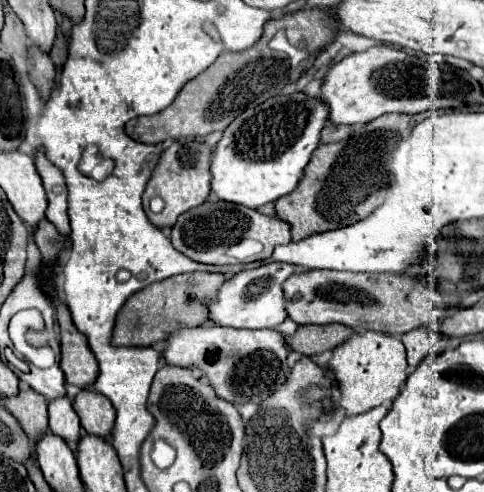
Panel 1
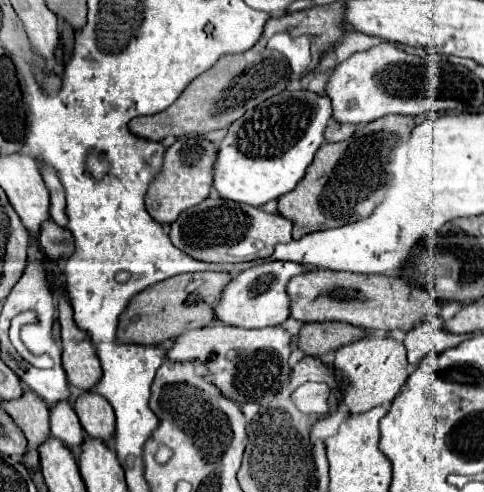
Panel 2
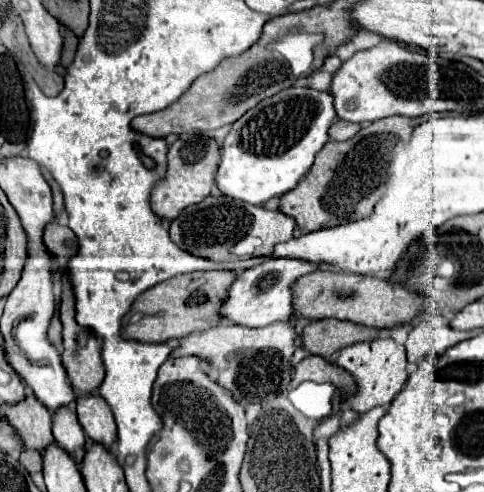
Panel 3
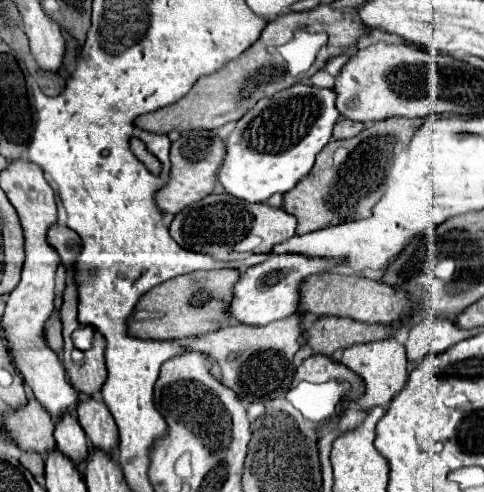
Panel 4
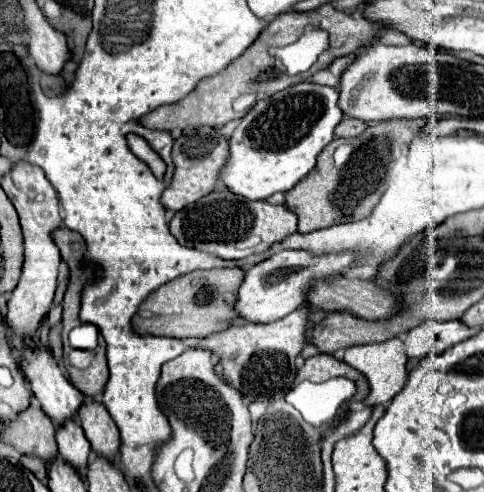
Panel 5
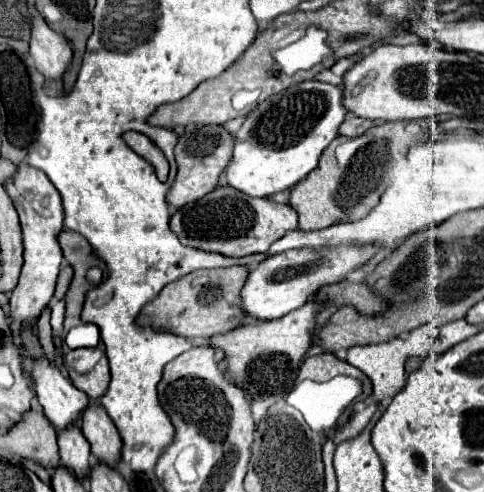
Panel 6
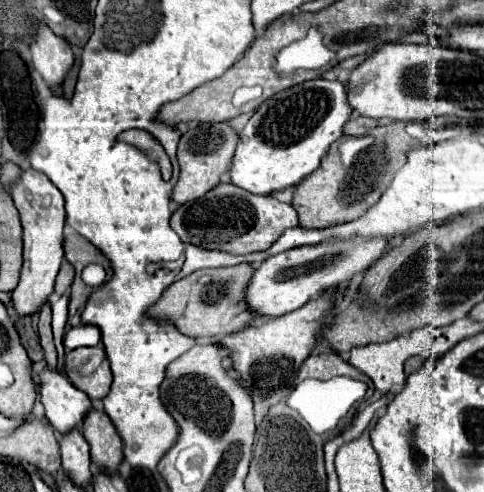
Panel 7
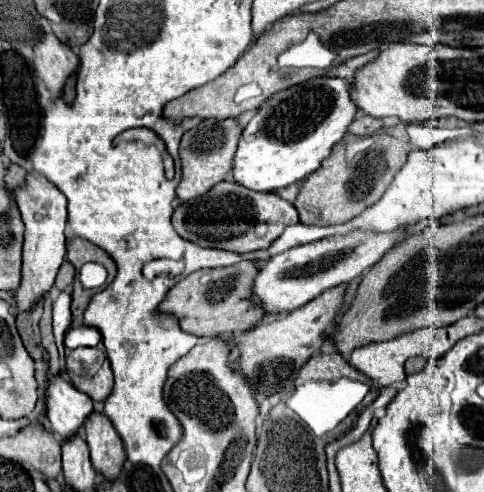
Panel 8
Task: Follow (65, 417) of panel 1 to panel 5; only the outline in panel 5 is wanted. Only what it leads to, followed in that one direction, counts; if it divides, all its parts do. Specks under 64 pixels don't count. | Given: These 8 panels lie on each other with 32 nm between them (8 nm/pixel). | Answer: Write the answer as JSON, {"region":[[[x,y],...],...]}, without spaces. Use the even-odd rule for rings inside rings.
{"region":[[[68,420],[64,428],[56,430],[56,442],[58,442],[58,454],[60,458],[70,464],[74,470],[84,472],[90,460],[90,442],[86,440],[78,420]]]}

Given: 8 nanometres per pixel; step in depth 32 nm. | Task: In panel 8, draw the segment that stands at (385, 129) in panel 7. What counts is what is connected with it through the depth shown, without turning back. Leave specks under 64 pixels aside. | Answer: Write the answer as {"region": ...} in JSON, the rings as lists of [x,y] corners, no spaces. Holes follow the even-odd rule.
{"region":[[[398,124],[398,126],[392,126],[392,128],[380,128],[380,132],[372,134],[368,140],[366,138],[358,138],[358,140],[364,140],[368,142],[368,150],[362,150],[358,152],[354,158],[346,158],[346,146],[348,142],[356,140],[354,136],[346,136],[344,142],[336,144],[336,148],[332,150],[332,156],[328,156],[328,160],[324,160],[324,164],[312,172],[304,186],[300,188],[300,194],[294,202],[296,210],[300,212],[300,222],[306,222],[306,224],[342,224],[344,220],[350,220],[354,216],[358,216],[360,212],[364,212],[364,208],[372,206],[376,200],[380,200],[380,196],[386,192],[386,188],[392,184],[396,172],[400,170],[400,166],[404,164],[406,160],[406,154],[408,154],[408,134],[406,134],[406,124]]]}

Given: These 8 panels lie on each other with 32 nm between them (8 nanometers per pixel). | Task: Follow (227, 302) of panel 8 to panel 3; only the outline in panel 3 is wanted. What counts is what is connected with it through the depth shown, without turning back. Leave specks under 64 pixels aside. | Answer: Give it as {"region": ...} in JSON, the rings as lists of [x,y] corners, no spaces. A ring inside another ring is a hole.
{"region":[[[212,270],[212,272],[190,272],[176,278],[170,278],[166,282],[160,282],[158,286],[152,286],[144,294],[136,298],[132,304],[128,316],[124,316],[124,338],[140,340],[140,342],[166,342],[174,338],[184,338],[192,332],[202,332],[216,328],[224,318],[220,316],[220,308],[228,298],[228,288],[236,280],[236,274],[232,270]]]}

